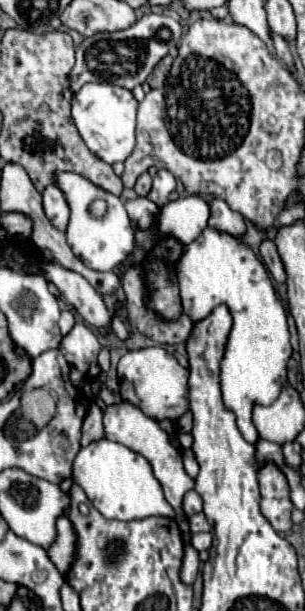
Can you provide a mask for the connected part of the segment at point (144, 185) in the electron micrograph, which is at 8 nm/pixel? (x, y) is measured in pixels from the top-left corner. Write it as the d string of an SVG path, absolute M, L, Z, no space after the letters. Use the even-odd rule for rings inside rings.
M146 172L146 174L142 174L142 176L138 178L138 182L136 182L134 190L136 190L136 194L138 194L138 196L148 196L148 194L150 194L150 190L152 190L152 178L150 178L150 174L148 174L148 172Z

